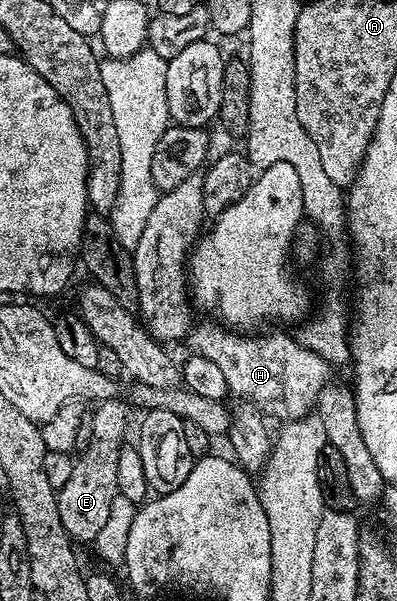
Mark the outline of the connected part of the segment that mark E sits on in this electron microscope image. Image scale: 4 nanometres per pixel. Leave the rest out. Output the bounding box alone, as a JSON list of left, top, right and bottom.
[56,397,128,543]

